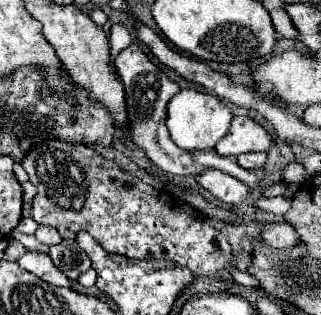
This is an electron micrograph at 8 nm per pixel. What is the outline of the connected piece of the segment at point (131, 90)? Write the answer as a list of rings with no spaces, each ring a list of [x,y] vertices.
[[[134,43],[128,49],[124,49],[116,57],[116,73],[124,85],[126,91],[126,109],[128,109],[128,129],[132,135],[132,141],[142,147],[162,173],[166,175],[198,175],[204,171],[204,167],[196,165],[190,151],[180,149],[168,135],[166,129],[166,105],[168,101],[180,91],[180,87],[168,79],[166,73],[162,73],[148,55]]]

